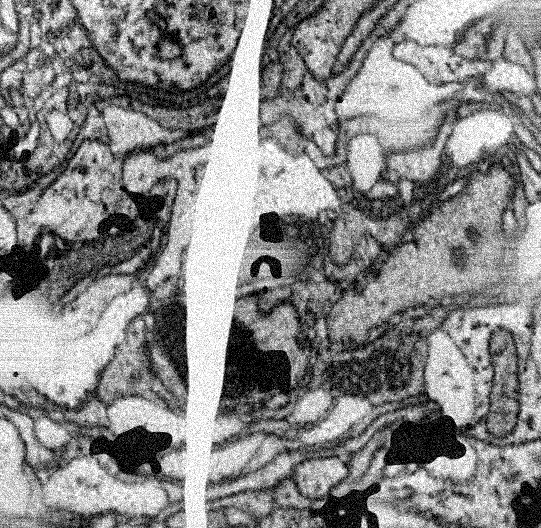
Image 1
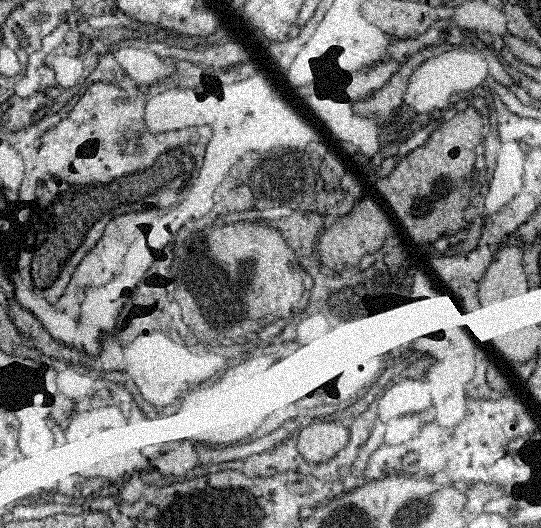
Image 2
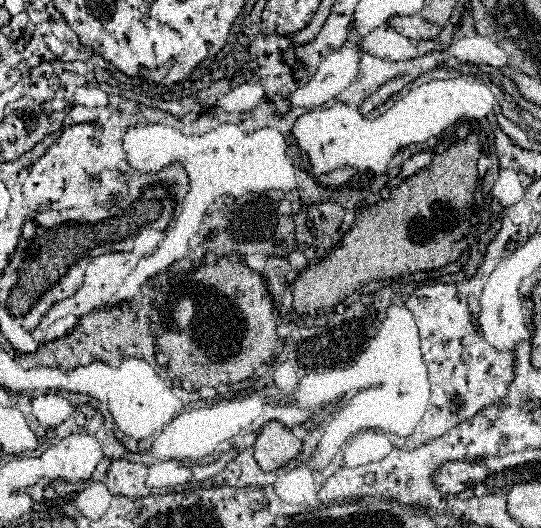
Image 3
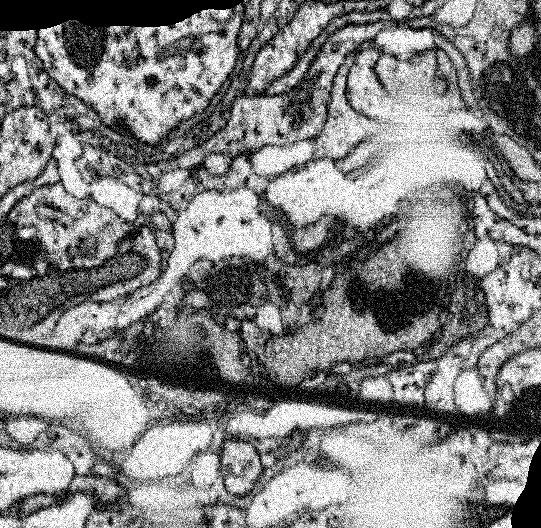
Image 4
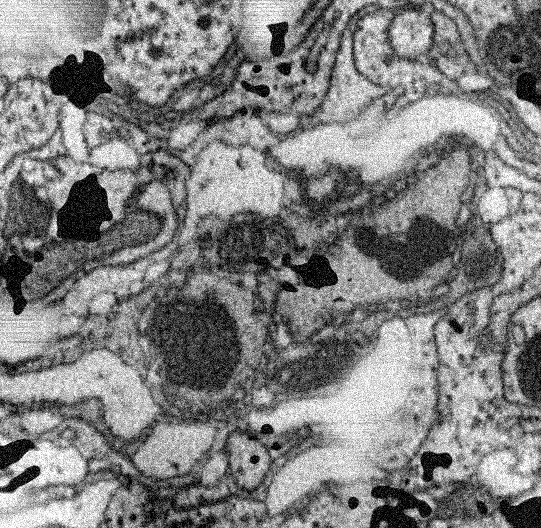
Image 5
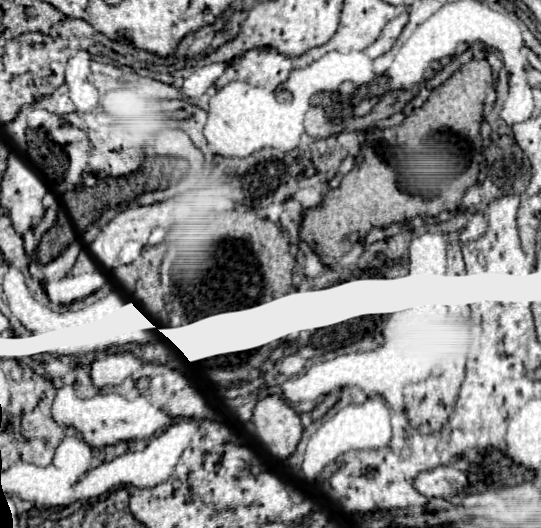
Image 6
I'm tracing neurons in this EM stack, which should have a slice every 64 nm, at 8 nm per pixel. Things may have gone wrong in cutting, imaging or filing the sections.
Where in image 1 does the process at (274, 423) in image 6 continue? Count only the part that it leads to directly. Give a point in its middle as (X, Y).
(317, 478)

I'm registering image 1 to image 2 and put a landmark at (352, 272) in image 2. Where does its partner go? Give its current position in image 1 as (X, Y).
(358, 343)

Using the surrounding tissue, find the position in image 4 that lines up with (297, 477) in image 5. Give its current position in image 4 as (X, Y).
(284, 487)

